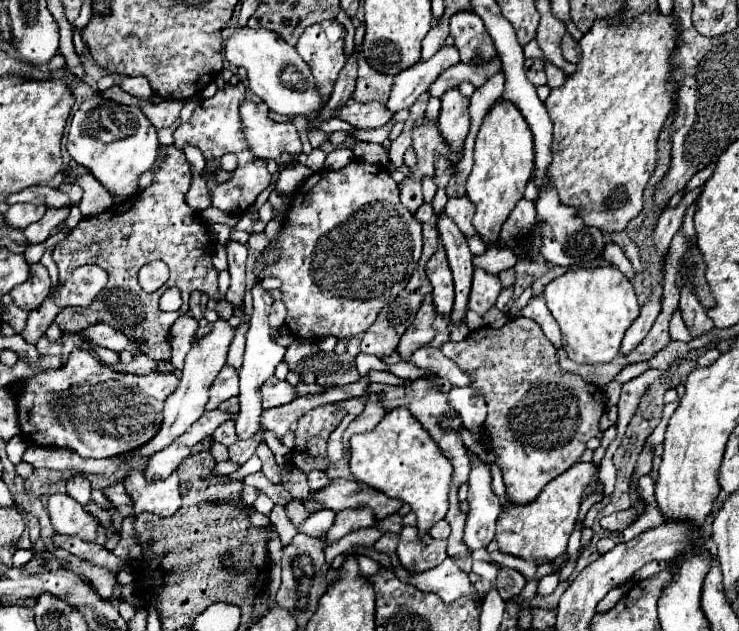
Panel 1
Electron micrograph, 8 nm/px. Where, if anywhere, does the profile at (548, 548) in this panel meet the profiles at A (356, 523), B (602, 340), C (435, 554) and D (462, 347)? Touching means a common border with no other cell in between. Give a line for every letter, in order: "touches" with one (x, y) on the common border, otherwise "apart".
A: apart
B: apart
C: apart
D: touches (543, 487)

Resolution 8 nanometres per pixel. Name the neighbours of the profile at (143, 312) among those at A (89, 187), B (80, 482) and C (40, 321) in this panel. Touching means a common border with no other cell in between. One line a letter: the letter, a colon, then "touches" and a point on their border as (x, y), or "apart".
A: touches (100, 212)
B: apart
C: touches (95, 297)

